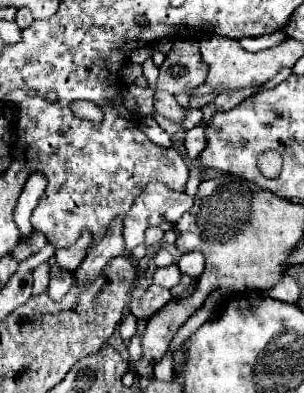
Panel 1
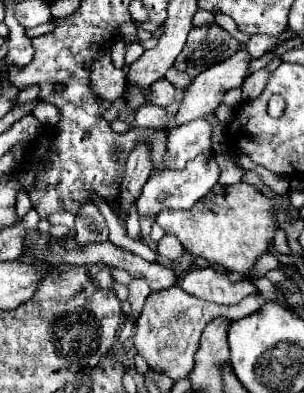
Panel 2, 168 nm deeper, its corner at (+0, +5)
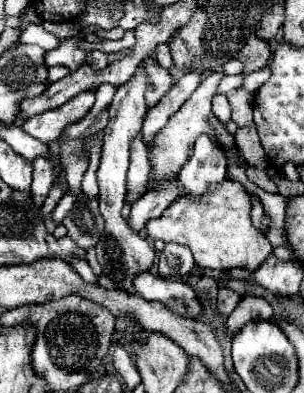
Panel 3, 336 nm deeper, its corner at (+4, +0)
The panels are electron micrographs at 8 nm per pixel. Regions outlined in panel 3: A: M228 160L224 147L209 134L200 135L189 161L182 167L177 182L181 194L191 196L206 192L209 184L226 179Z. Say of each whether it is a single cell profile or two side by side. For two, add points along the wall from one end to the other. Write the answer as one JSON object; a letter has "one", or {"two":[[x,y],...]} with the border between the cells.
{"A":"one"}

